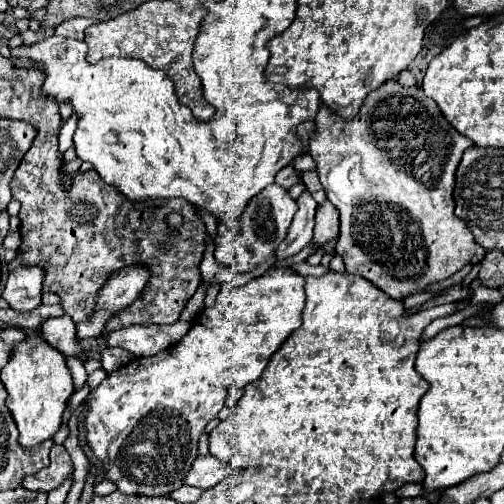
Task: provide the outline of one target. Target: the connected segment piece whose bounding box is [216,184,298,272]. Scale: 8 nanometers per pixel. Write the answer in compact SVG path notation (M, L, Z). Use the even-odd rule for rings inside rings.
M270 184L260 194L256 194L252 198L252 202L248 202L248 206L244 210L244 234L234 236L230 230L226 230L226 226L222 226L222 224L218 226L216 262L224 264L224 266L232 266L238 272L250 272L258 264L272 260L276 246L286 238L286 232L292 224L296 210L298 210L298 204L296 204L296 200L290 198L288 190L284 190L278 184Z

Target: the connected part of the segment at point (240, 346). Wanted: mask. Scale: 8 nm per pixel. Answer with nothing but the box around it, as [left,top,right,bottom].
[86,268,304,496]

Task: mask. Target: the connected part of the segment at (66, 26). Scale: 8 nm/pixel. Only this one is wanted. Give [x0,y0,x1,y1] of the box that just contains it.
[54,18,92,40]

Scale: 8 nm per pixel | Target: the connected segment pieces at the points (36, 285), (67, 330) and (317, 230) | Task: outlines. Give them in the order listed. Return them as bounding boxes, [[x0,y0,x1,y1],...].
[[2,268,42,310],[42,316,86,360],[312,200,340,245]]

